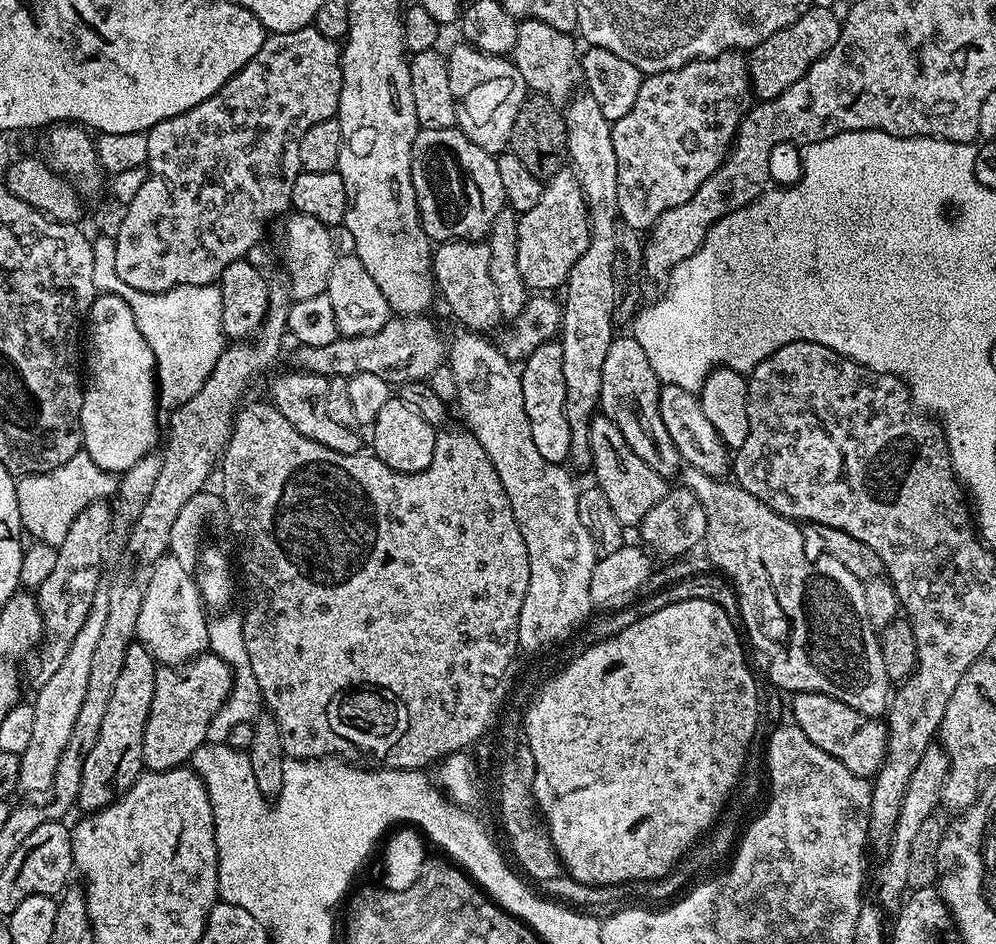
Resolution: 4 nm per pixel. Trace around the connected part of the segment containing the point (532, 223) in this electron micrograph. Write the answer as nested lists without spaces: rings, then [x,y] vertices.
[[[568,170],[554,174],[545,183],[542,198],[531,210],[523,212],[519,221],[518,270],[524,284],[540,294],[551,293],[551,288],[563,289],[574,262],[582,258],[590,242],[588,207],[575,174]]]

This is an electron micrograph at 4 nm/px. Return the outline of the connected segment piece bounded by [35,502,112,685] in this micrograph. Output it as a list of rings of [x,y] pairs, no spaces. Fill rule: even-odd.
[[[104,502],[91,504],[70,524],[69,533],[56,548],[58,562],[54,562],[54,571],[38,589],[40,613],[44,619],[44,639],[40,641],[38,649],[37,685],[45,684],[57,672],[58,666],[66,662],[66,654],[70,654],[70,646],[74,638],[78,638],[82,624],[90,614],[90,606],[97,592],[101,591],[100,567],[104,564],[104,547],[112,532],[112,512],[108,506]]]

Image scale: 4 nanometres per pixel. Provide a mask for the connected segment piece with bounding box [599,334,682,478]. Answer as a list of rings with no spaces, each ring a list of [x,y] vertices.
[[[631,334],[617,335],[610,342],[610,350],[606,350],[606,362],[602,362],[602,390],[600,391],[599,411],[622,430],[622,438],[630,442],[630,450],[650,466],[650,470],[658,470],[665,478],[679,473],[682,461],[666,425],[662,422],[662,414],[658,414],[658,394],[660,379],[654,374],[654,366],[650,366],[650,358],[646,358],[646,350],[638,346],[636,337]]]

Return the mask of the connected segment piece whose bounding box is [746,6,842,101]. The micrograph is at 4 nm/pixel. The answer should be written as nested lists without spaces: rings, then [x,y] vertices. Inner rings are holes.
[[[813,6],[807,8],[790,26],[770,34],[770,38],[751,48],[746,59],[753,93],[760,96],[761,101],[772,100],[782,94],[782,90],[794,86],[794,82],[798,82],[798,78],[802,78],[806,70],[810,70],[813,62],[821,60],[830,46],[838,42],[841,23],[841,17],[835,16],[830,9]]]

